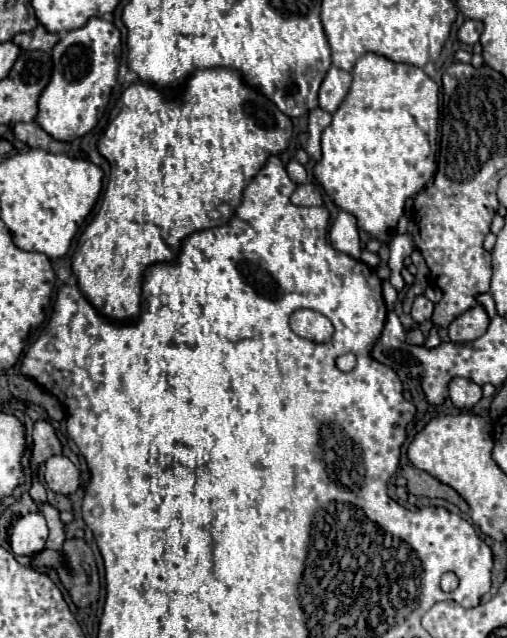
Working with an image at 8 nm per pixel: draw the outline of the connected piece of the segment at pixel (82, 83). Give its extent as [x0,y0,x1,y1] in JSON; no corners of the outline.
[35,16,121,142]

